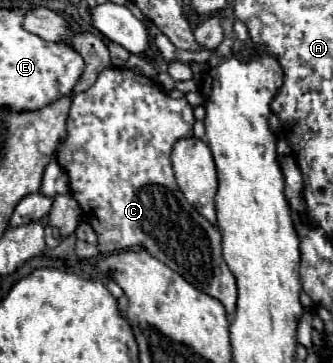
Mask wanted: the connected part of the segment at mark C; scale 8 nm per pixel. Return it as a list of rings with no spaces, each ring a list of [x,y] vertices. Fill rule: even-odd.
[[[105,69],[93,87],[75,95],[67,117],[67,137],[57,151],[57,161],[69,175],[71,195],[81,205],[85,221],[99,235],[97,247],[101,255],[111,255],[113,251],[141,245],[155,259],[183,275],[183,279],[187,279],[199,291],[219,299],[227,315],[233,315],[237,303],[237,287],[235,277],[227,269],[221,255],[221,235],[217,227],[213,227],[193,209],[193,205],[187,203],[175,183],[171,167],[173,145],[179,139],[193,137],[193,107],[185,101],[185,97],[171,99],[163,89],[151,83],[155,81],[149,81],[131,69]]]

